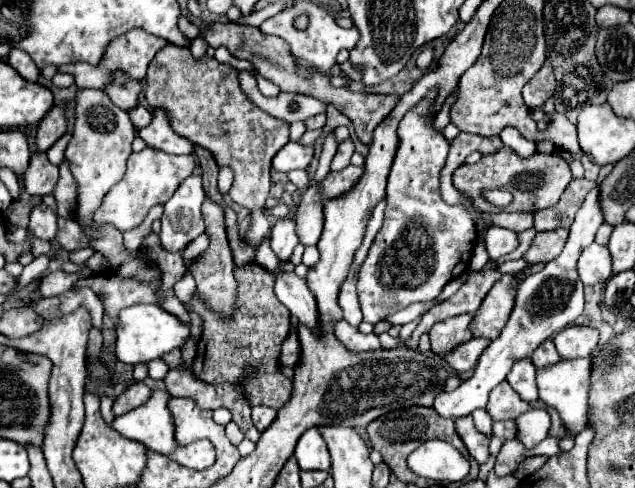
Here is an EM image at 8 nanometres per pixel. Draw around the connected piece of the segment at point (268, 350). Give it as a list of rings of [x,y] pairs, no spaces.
[[[248,263],[242,267],[234,267],[234,277],[238,283],[238,295],[236,295],[236,305],[232,307],[230,317],[221,317],[212,312],[200,298],[197,290],[194,292],[190,303],[185,305],[187,311],[198,313],[200,319],[204,321],[204,331],[200,337],[200,351],[194,357],[190,371],[200,381],[210,383],[210,385],[218,385],[218,383],[226,383],[226,381],[228,383],[240,383],[240,381],[244,381],[244,369],[254,367],[256,375],[246,381],[246,391],[244,391],[248,403],[252,407],[268,405],[272,409],[280,409],[290,399],[290,379],[280,373],[280,363],[278,363],[282,341],[286,339],[288,329],[290,329],[290,311],[274,295],[274,275],[268,273],[266,269],[262,269],[260,265]]]

